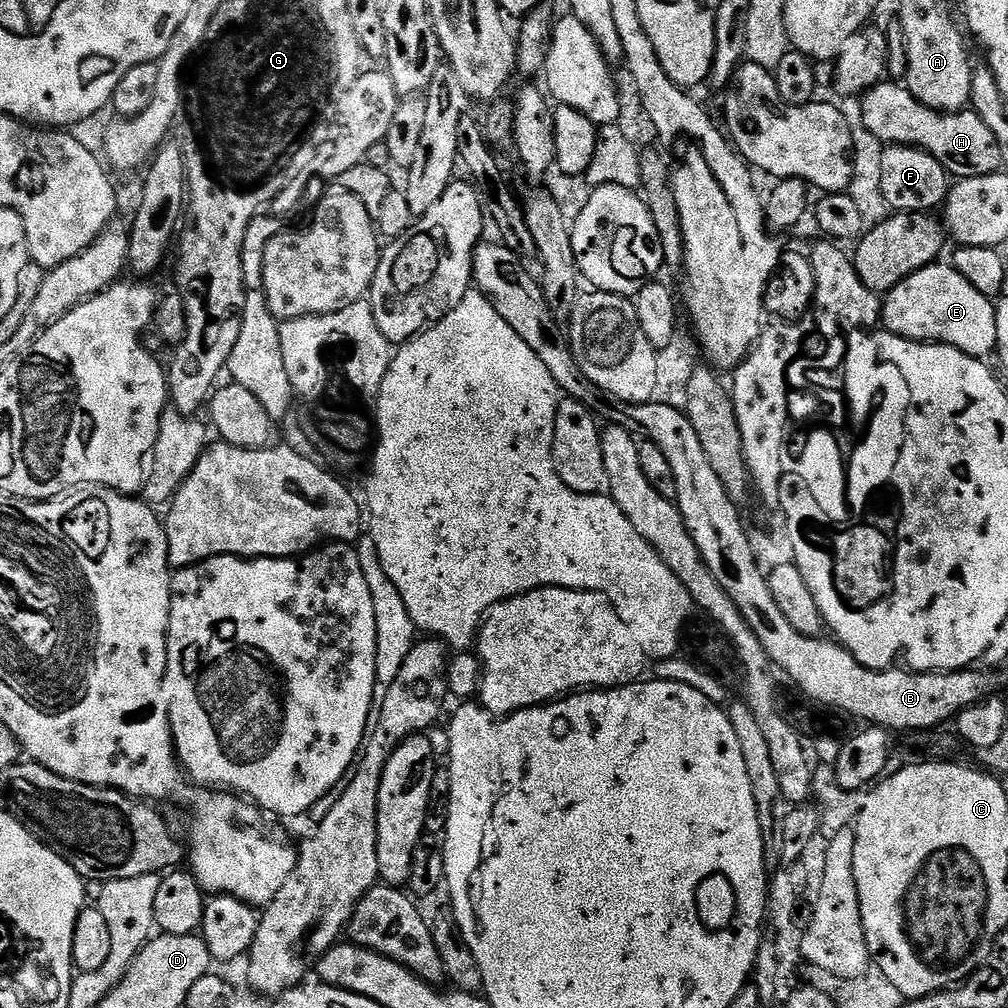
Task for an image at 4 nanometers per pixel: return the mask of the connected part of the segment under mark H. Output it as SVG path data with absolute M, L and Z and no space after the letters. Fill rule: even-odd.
M881 82L863 93L864 119L862 124L885 145L906 144L924 149L953 177L989 176L1005 167L998 138L986 126L979 113L973 110L937 112L927 108L903 83Z

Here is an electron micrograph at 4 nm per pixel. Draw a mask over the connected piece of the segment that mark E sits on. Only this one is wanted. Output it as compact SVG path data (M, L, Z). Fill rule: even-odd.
M937 262L926 266L922 270L918 270L914 274L907 276L902 282L898 282L898 286L894 286L889 290L882 300L882 324L891 335L904 336L907 340L918 340L921 342L939 342L948 344L952 348L962 350L968 356L977 358L988 358L988 355L993 355L996 352L996 310L993 301L989 297L984 296L978 290L974 290L974 286L970 286L970 282L966 282L966 278L962 278L962 274L958 274L958 270L952 267L948 262Z

